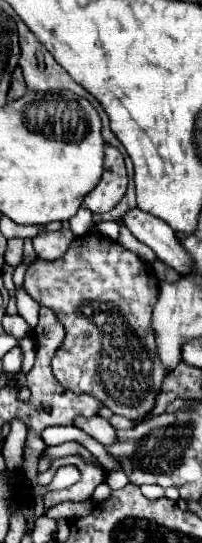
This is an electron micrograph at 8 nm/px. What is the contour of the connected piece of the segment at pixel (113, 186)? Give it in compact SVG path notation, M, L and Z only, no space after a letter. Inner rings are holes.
M105 146L105 172L101 182L85 196L85 204L93 214L113 210L127 190L127 172L123 156L117 148Z

